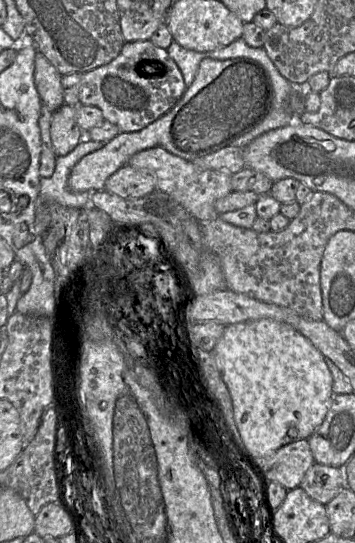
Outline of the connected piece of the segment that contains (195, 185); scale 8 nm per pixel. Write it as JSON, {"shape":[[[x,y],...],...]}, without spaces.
{"shape":[[[161,147],[140,151],[133,155],[127,164],[151,175],[156,190],[173,197],[199,222],[209,222],[219,218],[215,209],[216,201],[232,192],[231,175],[233,174],[201,169],[193,162],[175,156]]]}

